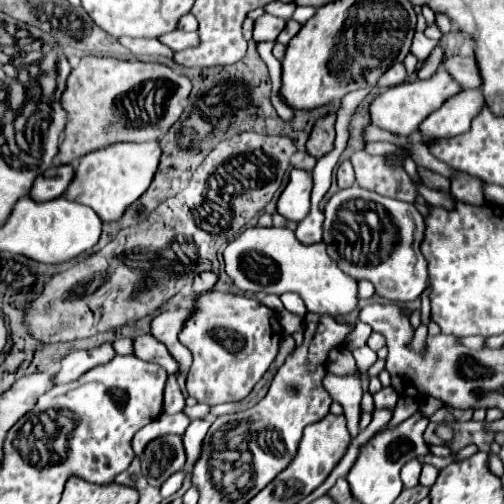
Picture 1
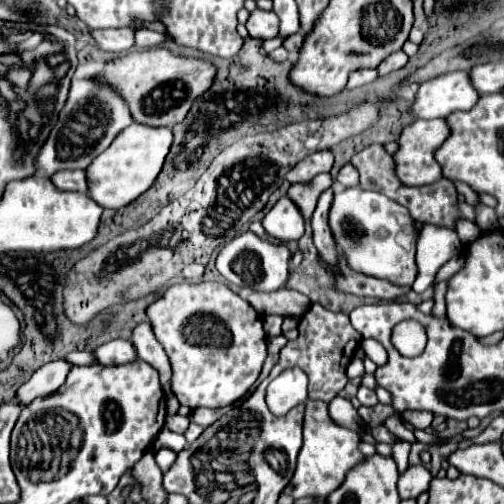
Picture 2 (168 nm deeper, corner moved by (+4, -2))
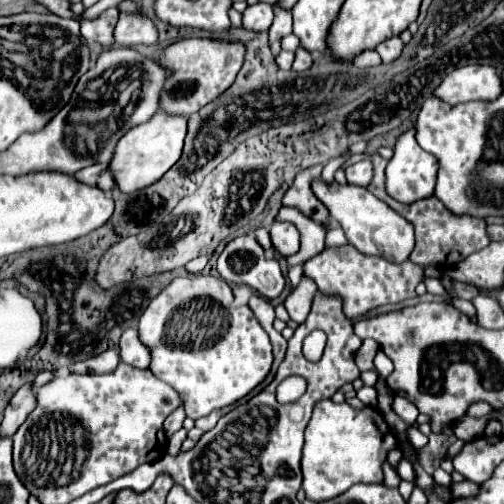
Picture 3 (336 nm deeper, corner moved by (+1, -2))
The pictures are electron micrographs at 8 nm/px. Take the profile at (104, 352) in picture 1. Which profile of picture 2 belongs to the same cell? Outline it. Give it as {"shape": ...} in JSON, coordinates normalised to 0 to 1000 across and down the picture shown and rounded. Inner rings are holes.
{"shape":[[[111,714],[107,722],[87,722],[83,730],[75,730],[63,742],[63,750],[56,758],[48,758],[32,774],[36,802],[56,806],[67,790],[103,782],[111,770],[119,770],[119,762],[127,762],[139,734],[143,734],[143,722],[135,722],[131,714]]]}

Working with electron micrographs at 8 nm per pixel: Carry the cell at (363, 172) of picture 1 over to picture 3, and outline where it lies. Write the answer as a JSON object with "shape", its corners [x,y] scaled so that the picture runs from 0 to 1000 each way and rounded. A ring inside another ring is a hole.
{"shape":[[[736,306],[732,317],[740,325],[740,357],[728,369],[728,377],[736,385],[744,385],[752,397],[760,397],[764,405],[772,405],[800,433],[815,437],[815,444],[823,448],[823,496],[815,500],[815,520],[819,524],[843,528],[843,524],[863,520],[875,532],[903,528],[923,508],[931,508],[938,500],[950,500],[970,484],[970,472],[966,472],[966,460],[962,460],[962,440],[954,433],[942,433],[935,425],[907,429],[895,417],[887,417],[883,405],[867,389],[851,389],[851,393],[827,397],[819,405],[796,405],[792,397],[776,393],[768,385],[768,377],[764,377],[764,329],[768,329],[768,317],[756,313],[752,306]]]}

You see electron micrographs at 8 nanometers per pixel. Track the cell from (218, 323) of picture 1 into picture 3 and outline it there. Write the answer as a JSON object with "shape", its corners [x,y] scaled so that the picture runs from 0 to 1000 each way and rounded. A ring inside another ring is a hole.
{"shape":[[[355,548],[319,583],[312,583],[276,635],[276,667],[300,690],[300,738],[347,770],[363,794],[375,829],[391,833],[419,813],[446,810],[490,786],[538,734],[542,702],[534,667],[494,607],[470,607],[454,563],[435,548]]]}

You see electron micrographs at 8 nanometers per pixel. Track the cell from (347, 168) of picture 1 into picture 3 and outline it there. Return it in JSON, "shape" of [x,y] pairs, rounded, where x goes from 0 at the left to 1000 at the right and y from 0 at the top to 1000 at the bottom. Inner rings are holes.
{"shape":[[[716,317],[716,321],[708,321],[708,325],[696,325],[696,329],[685,337],[685,349],[688,349],[688,361],[692,361],[692,365],[728,369],[728,365],[736,361],[736,349],[740,349],[736,321],[732,321],[732,317]]]}

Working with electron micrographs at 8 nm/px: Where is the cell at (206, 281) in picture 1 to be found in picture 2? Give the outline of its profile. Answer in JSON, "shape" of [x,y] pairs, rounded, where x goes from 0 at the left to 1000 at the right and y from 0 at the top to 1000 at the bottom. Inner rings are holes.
{"shape":[[[381,520],[381,524],[373,524],[373,528],[361,536],[361,544],[365,544],[369,556],[397,556],[401,544],[405,544],[405,528]]]}

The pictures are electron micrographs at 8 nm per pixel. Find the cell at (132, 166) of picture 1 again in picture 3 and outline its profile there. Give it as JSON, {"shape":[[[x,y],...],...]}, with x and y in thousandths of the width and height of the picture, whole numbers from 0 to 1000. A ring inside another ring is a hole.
{"shape":[[[308,226],[296,242],[260,254],[260,262],[252,262],[232,282],[228,306],[216,325],[232,373],[248,385],[260,385],[308,365],[355,317],[367,262],[371,262],[371,234],[323,226]]]}

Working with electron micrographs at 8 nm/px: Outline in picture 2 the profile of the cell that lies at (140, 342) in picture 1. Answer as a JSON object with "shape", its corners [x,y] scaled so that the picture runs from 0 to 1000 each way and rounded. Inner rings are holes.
{"shape":[[[222,675],[187,694],[187,714],[202,726],[230,726],[270,714],[270,698],[254,675]]]}

